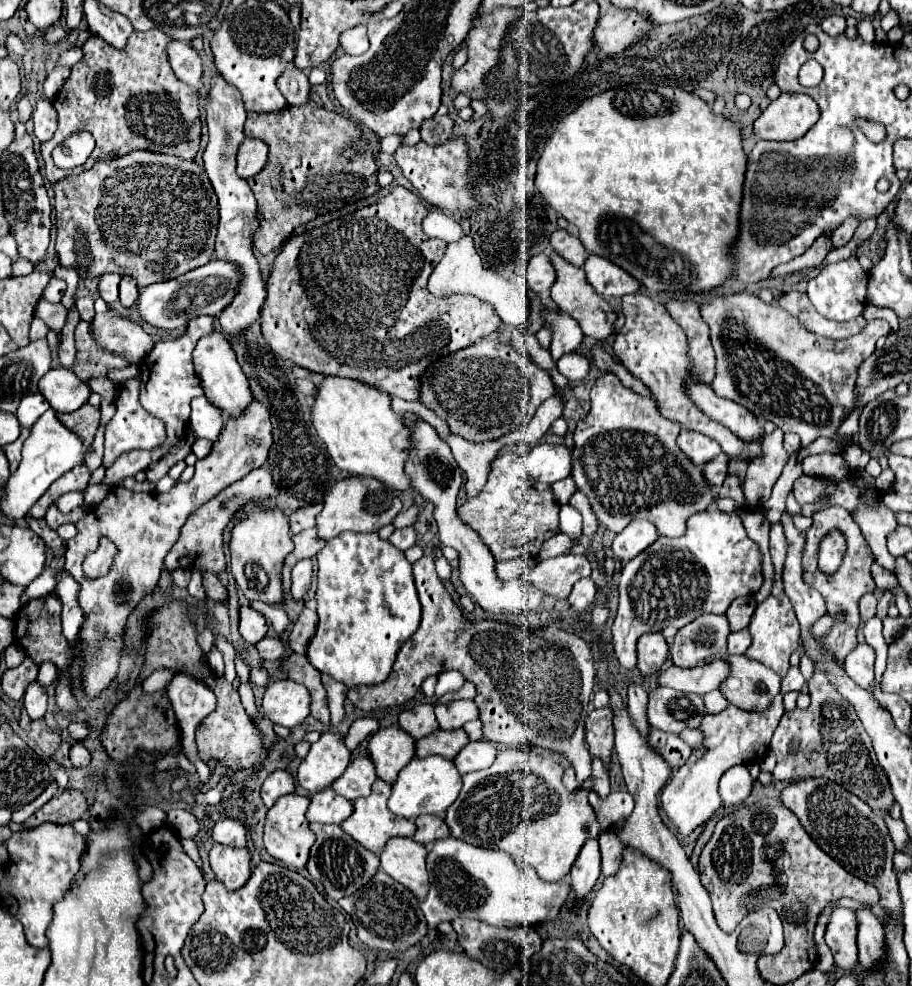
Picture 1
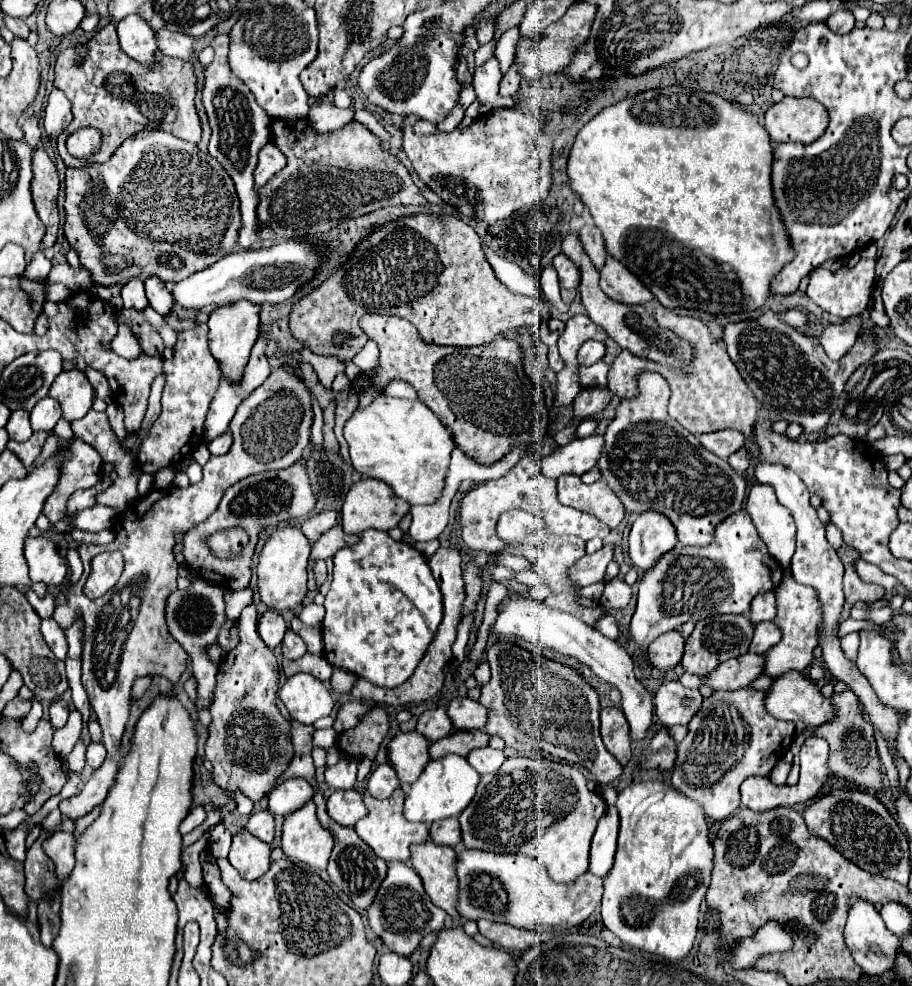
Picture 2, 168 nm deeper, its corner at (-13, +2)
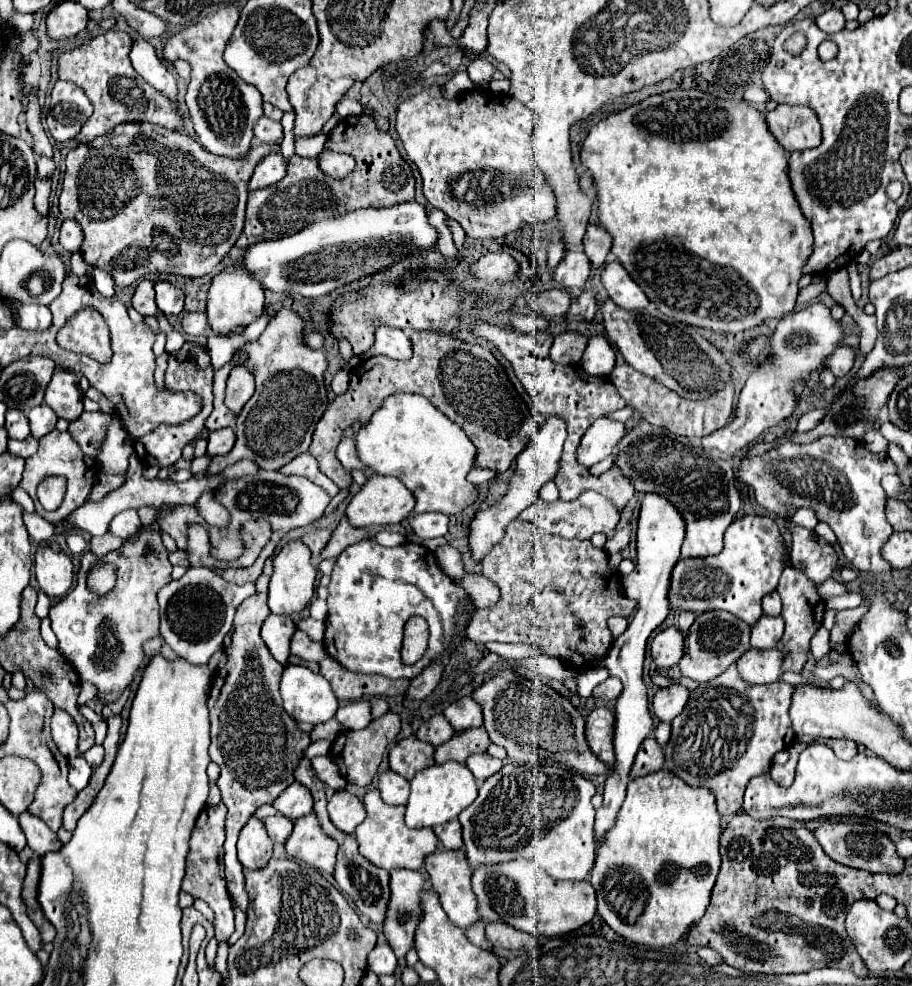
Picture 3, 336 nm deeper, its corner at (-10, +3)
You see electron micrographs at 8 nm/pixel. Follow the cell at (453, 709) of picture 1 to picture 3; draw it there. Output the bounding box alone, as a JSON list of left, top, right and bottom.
[443,697,483,731]

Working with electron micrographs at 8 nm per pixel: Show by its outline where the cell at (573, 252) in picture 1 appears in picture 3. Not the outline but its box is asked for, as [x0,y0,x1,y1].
[583,225,613,267]

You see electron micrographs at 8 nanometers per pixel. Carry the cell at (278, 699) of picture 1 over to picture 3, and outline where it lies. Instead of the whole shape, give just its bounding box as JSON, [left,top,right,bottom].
[281,665,339,725]

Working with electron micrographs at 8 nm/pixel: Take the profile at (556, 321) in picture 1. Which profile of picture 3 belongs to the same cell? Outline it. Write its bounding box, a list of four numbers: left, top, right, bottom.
[581,335,615,377]

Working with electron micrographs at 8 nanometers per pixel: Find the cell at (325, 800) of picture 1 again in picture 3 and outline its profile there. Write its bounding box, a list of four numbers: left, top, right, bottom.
[327,791,365,835]

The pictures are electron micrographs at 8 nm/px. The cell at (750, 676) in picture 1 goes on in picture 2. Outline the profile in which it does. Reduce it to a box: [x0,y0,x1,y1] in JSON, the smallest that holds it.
[764,670,834,732]

